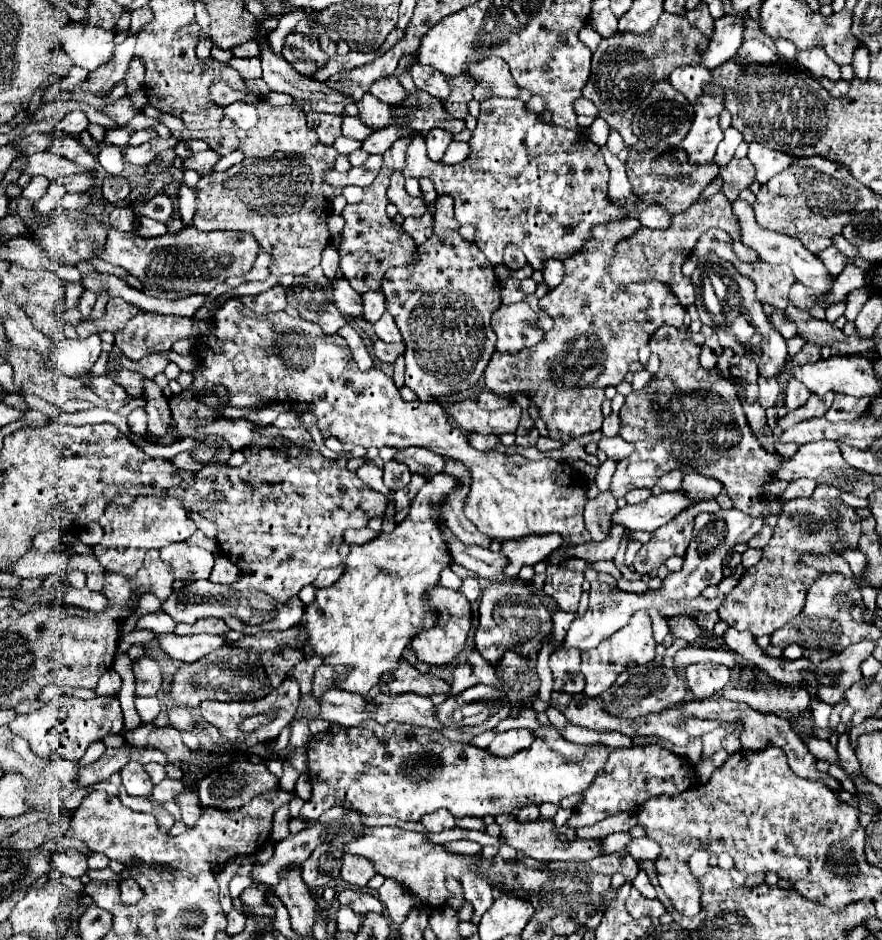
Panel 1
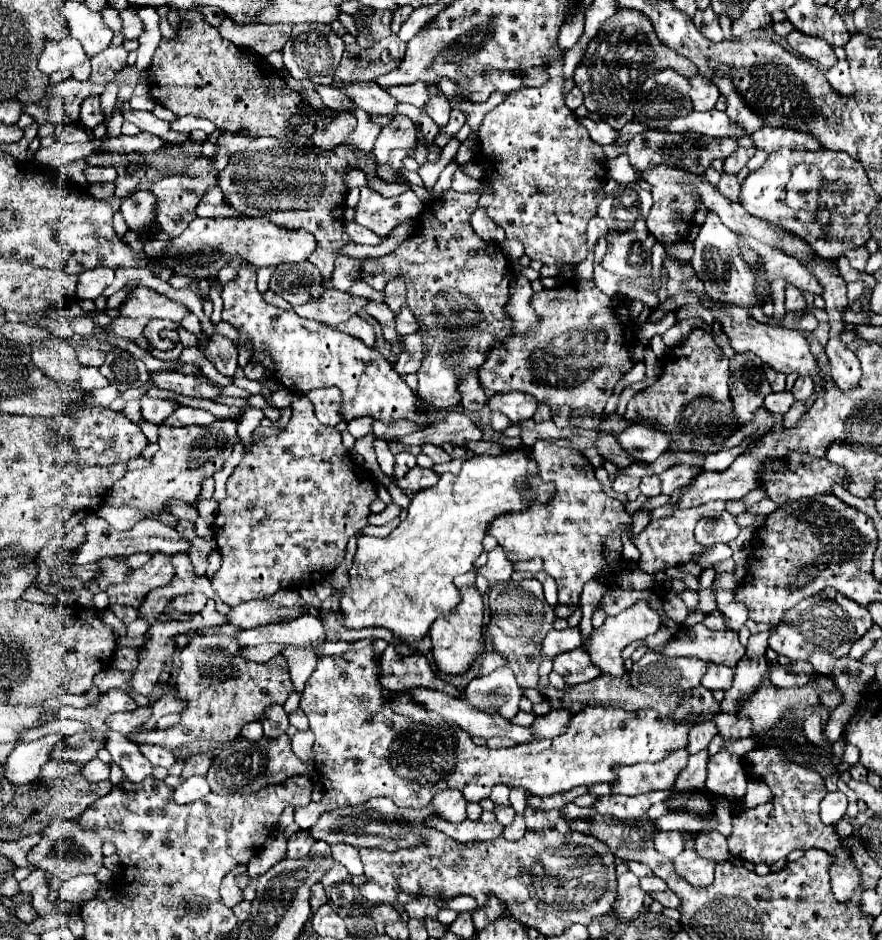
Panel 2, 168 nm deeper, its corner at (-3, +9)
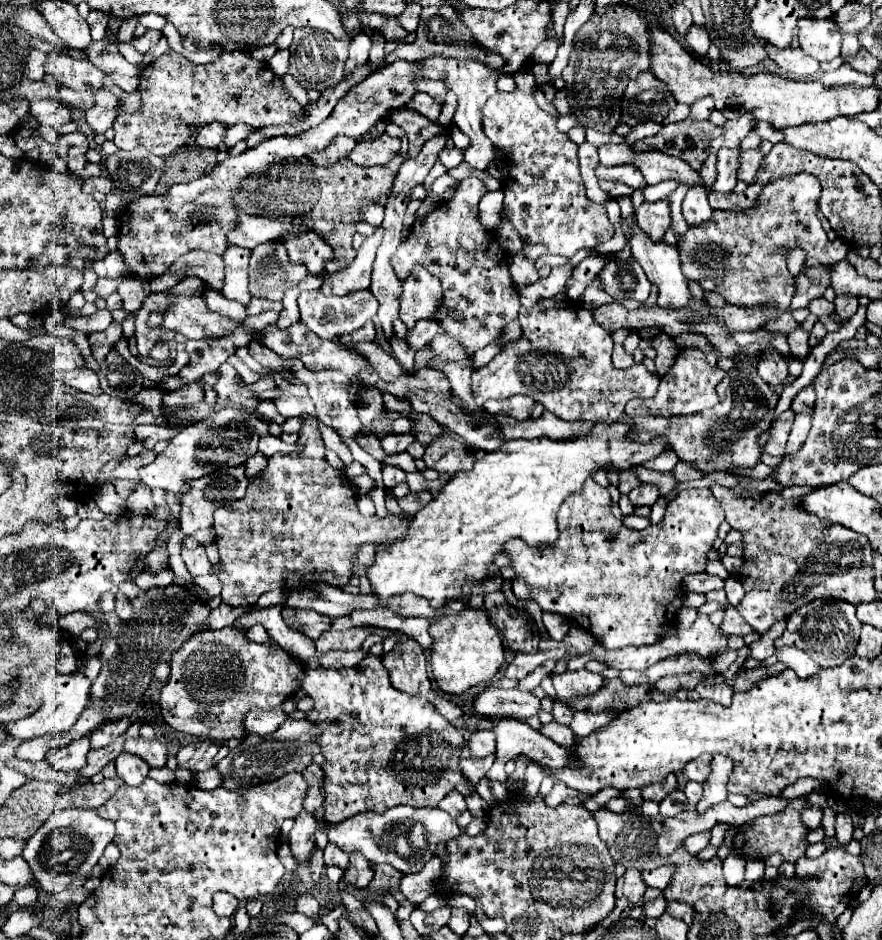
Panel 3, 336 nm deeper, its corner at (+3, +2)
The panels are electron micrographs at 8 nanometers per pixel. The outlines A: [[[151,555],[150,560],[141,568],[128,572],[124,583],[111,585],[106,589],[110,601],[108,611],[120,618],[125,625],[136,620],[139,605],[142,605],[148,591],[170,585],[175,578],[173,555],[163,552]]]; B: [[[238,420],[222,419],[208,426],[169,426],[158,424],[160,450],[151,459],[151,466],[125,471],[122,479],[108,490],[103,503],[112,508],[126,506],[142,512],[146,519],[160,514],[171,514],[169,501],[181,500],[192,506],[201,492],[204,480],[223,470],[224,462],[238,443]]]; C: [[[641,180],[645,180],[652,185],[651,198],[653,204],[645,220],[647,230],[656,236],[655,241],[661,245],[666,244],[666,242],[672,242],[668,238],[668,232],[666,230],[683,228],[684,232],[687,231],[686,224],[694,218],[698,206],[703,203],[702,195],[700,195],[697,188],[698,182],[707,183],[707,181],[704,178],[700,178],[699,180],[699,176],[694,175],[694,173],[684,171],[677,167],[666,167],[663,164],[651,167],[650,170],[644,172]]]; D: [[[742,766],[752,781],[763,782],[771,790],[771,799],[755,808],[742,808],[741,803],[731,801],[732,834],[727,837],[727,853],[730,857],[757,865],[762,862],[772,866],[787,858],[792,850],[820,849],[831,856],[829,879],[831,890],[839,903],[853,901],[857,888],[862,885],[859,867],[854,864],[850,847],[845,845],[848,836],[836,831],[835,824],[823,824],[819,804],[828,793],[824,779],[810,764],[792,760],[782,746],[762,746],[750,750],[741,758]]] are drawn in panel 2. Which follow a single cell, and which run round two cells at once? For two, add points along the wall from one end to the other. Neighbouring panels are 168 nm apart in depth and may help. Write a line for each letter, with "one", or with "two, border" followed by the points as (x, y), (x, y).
A: one
B: one
C: one
D: one

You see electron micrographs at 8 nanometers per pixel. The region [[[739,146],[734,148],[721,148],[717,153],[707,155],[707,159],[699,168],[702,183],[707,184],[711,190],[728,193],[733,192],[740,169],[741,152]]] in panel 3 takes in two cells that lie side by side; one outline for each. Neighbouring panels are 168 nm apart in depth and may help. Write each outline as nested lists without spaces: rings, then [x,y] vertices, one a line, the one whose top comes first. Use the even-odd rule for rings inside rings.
[[[739,146],[734,148],[721,148],[717,154],[717,176],[710,189],[717,192],[733,192],[740,169],[741,152]]]
[[[711,153],[711,155],[707,155],[707,159],[704,160],[703,164],[699,168],[699,175],[702,177],[702,183],[707,184],[707,186],[711,186],[713,181],[716,180],[717,176],[717,154]]]

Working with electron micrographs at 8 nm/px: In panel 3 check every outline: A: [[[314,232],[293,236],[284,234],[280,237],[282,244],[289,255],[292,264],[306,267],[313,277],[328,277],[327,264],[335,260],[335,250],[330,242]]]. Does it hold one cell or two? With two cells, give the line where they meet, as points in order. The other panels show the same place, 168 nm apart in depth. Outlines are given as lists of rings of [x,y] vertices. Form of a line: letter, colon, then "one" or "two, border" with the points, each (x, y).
A: one

